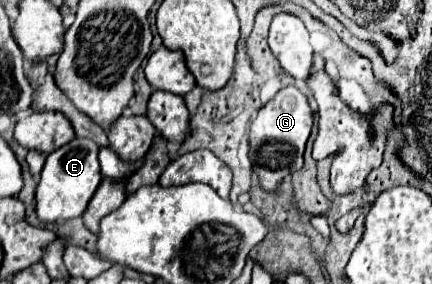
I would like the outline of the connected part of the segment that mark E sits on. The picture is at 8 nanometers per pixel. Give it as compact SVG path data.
M73 139L61 149L47 155L45 167L41 171L41 181L35 193L37 217L45 223L59 223L81 217L91 201L95 189L101 183L101 169L97 161L97 145L91 139Z

